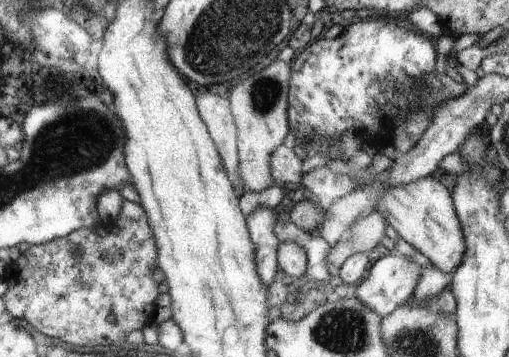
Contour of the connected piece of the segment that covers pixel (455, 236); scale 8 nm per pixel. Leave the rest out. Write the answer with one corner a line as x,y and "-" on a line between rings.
437,175
418,179
410,185
390,185
376,203
376,210
384,213
391,227
442,272
454,275
465,262
466,231
450,189
438,181

